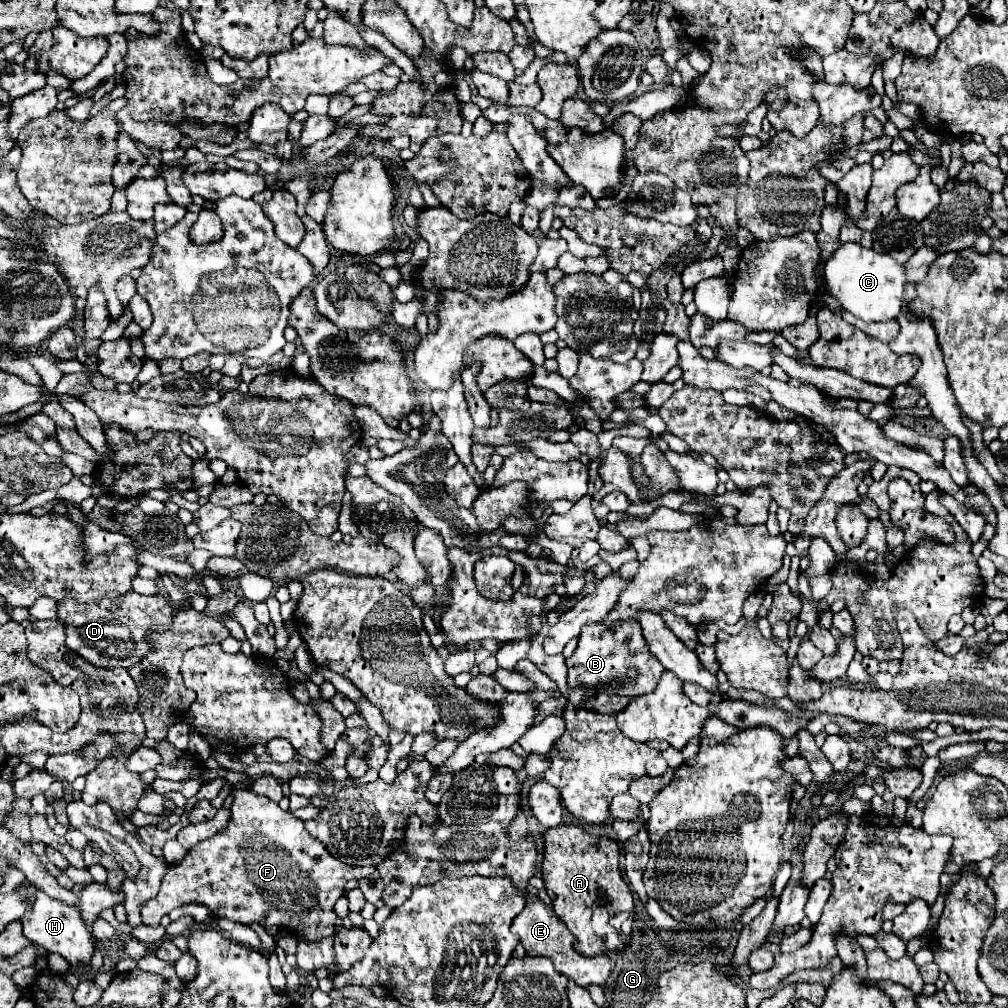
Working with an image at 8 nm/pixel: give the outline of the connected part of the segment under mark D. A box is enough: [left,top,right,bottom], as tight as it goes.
[58,591,190,669]

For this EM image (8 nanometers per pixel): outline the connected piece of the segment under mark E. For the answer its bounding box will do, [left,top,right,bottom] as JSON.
[512,897,610,987]

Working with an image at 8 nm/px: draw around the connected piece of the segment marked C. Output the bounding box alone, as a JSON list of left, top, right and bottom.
[824,243,906,323]

